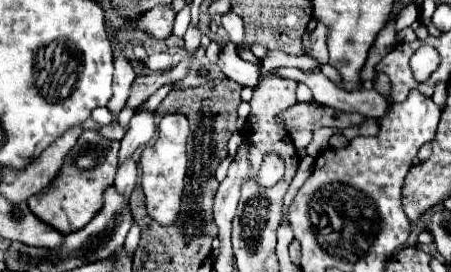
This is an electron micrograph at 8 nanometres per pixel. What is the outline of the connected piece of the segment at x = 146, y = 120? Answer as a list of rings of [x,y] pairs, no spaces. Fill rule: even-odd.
[[[141,112],[131,118],[131,128],[121,140],[121,150],[119,150],[119,166],[141,146],[147,144],[155,134],[155,124],[153,124],[153,112]]]

